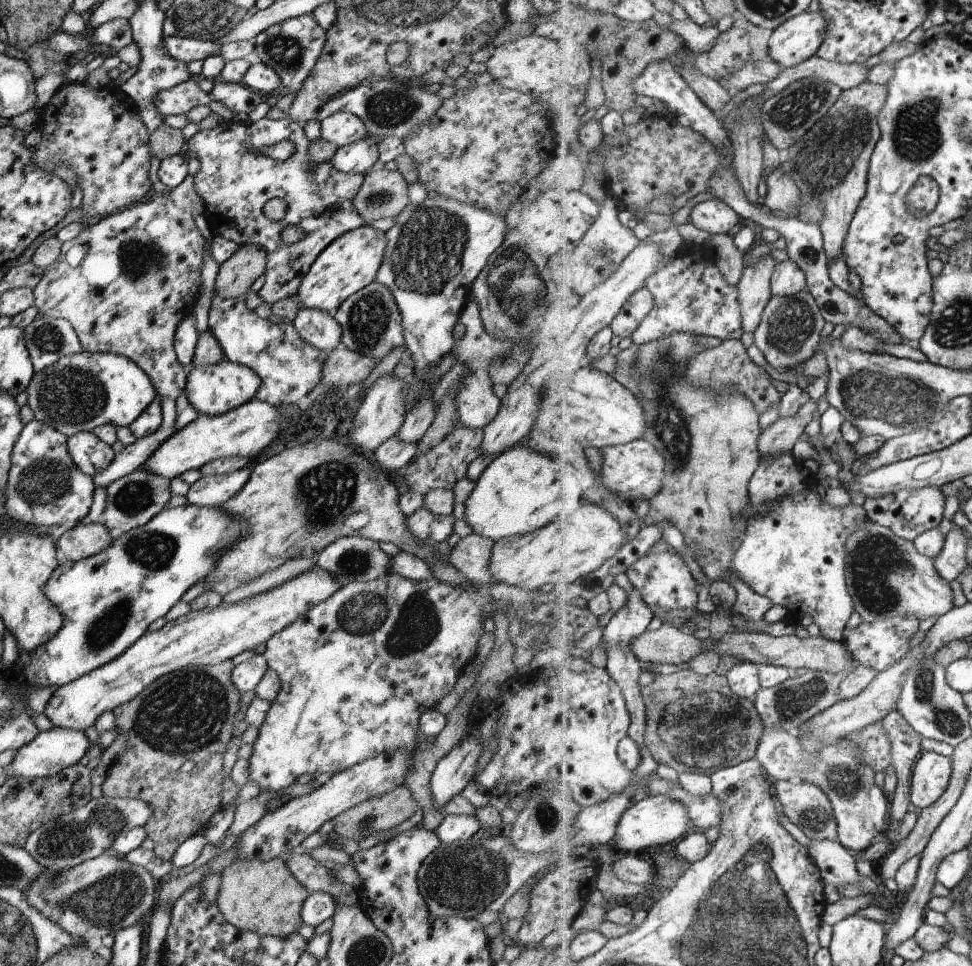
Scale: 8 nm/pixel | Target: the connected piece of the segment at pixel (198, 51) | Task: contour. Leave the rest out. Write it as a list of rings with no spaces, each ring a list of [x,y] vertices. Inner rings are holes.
[[[163,37],[162,41],[166,53],[175,60],[191,62],[203,60],[208,56],[217,54],[218,46],[215,41],[194,39],[191,37]]]

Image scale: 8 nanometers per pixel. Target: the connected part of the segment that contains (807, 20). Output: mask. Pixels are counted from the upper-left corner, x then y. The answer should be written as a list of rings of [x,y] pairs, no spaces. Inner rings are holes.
[[[821,10],[801,13],[772,31],[768,54],[783,68],[794,67],[818,54],[826,35],[826,18]]]

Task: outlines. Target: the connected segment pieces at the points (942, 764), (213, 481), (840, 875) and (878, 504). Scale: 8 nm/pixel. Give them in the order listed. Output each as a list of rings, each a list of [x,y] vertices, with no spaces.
[[[923,751],[912,776],[912,804],[921,809],[933,806],[947,792],[953,773],[952,757]]]
[[[251,464],[239,470],[218,475],[201,476],[189,485],[185,495],[188,502],[200,507],[221,507],[247,482],[252,471]]]
[[[811,840],[807,848],[814,863],[820,868],[826,885],[839,888],[857,885],[861,881],[862,874],[853,852],[839,842]]]
[[[928,486],[915,490],[907,488],[877,498],[867,497],[863,505],[873,523],[893,530],[907,541],[914,541],[924,532],[937,528],[943,522],[945,496],[939,487]]]

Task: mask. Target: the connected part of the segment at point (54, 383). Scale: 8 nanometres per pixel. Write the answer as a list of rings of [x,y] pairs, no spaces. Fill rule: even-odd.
[[[83,350],[34,371],[24,391],[33,418],[66,437],[104,424],[127,427],[157,396],[147,375],[126,356]]]

